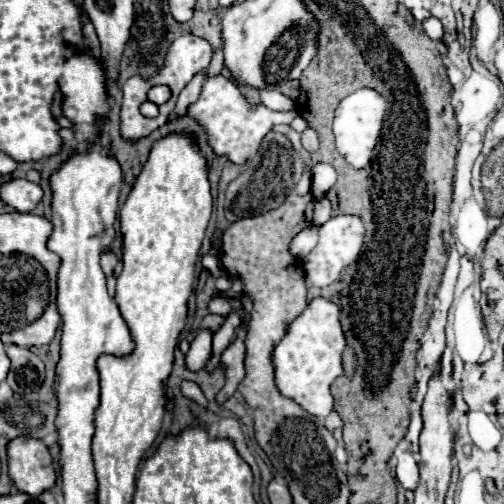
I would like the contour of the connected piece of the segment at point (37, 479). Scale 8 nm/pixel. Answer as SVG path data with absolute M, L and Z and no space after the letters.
M23 436L13 438L7 444L7 456L9 478L19 488L19 492L37 496L53 488L57 478L53 458L41 440Z

